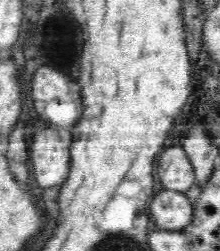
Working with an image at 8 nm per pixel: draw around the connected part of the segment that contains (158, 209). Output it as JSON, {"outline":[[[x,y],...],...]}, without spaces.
{"outline":[[[163,189],[150,200],[149,213],[158,229],[183,232],[191,223],[193,207],[186,195]]]}

